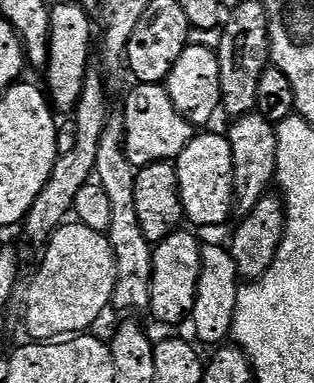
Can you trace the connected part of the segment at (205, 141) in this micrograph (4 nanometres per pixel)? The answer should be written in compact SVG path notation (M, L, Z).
M199 132L184 147L176 159L178 170L178 194L182 200L185 220L194 225L222 225L230 217L234 205L234 164L229 136L218 133Z

